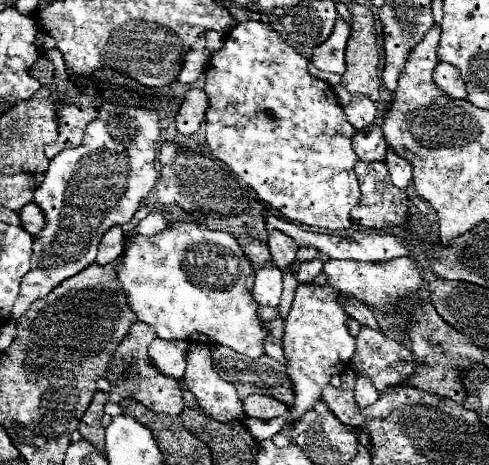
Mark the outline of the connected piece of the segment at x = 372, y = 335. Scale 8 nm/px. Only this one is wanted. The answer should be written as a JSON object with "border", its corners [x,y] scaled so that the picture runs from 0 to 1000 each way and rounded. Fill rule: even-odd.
{"border":[[[740,703],[736,720],[732,720],[732,738],[728,738],[728,759],[724,759],[720,776],[716,776],[716,789],[724,798],[744,798],[761,815],[765,832],[773,841],[785,841],[789,832],[818,828],[822,819],[830,819],[851,798],[855,776],[851,776],[851,763],[838,751],[830,751],[814,733],[802,733],[781,712]]]}

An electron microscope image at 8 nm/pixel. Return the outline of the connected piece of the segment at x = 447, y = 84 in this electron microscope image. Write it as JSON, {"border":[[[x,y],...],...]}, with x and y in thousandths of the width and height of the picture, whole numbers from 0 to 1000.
{"border":[[[900,135],[888,153],[892,183],[920,209],[953,213],[953,178],[941,166],[941,153],[916,135]]]}

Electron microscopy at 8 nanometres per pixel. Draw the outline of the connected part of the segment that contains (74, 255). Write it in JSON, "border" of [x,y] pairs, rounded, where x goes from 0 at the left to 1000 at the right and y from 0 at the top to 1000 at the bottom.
{"border":[[[213,222],[196,256],[176,273],[172,308],[155,320],[123,325],[102,346],[94,385],[74,402],[70,419],[74,441],[90,454],[94,480],[86,497],[70,505],[65,578],[45,600],[25,686],[41,686],[65,647],[94,639],[131,600],[188,570],[209,505],[225,488],[254,484],[274,467],[290,424],[307,415],[323,385],[315,342],[327,303],[331,290],[315,234]]]}

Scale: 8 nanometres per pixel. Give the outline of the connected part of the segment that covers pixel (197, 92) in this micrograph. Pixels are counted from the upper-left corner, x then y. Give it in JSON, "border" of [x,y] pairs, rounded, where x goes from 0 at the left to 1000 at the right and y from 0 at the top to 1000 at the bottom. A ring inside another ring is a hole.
{"border":[[[389,187],[376,204],[368,239],[360,247],[360,273],[372,290],[393,290],[409,265],[417,260],[425,234],[425,209],[417,204],[413,187]]]}

